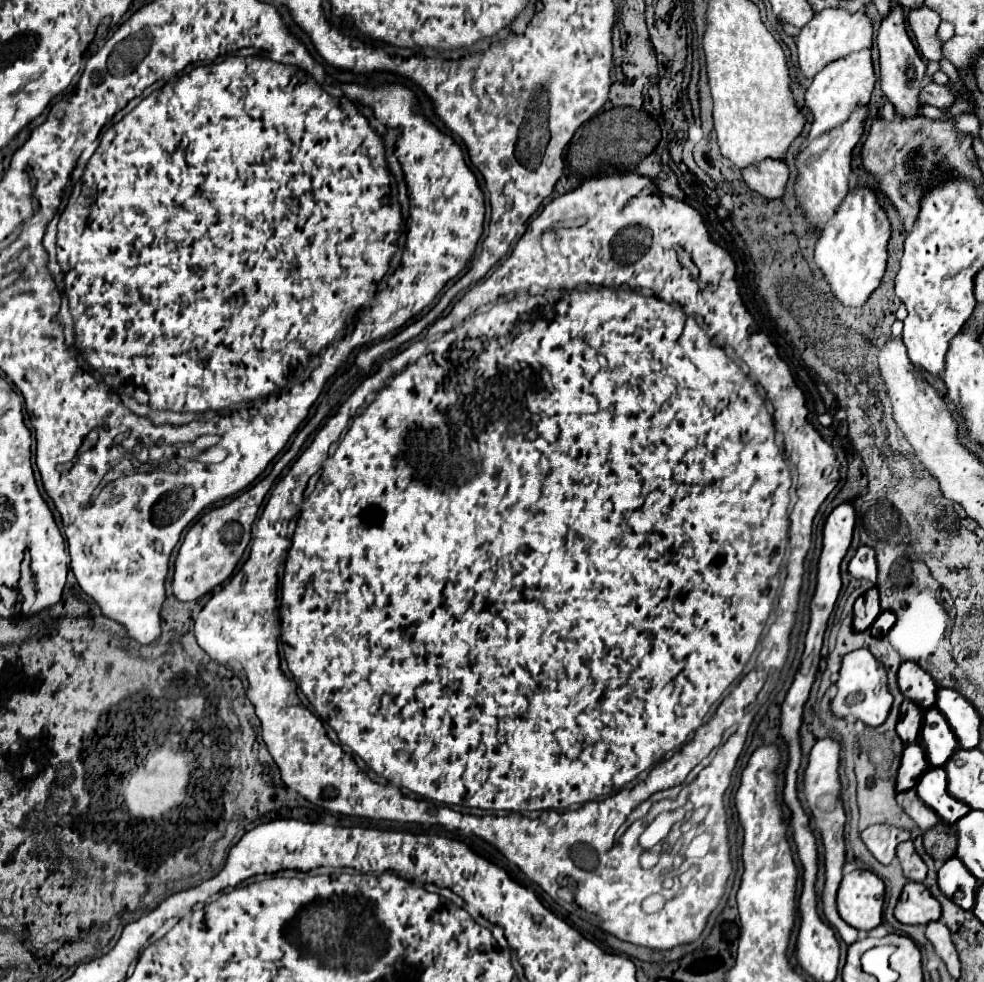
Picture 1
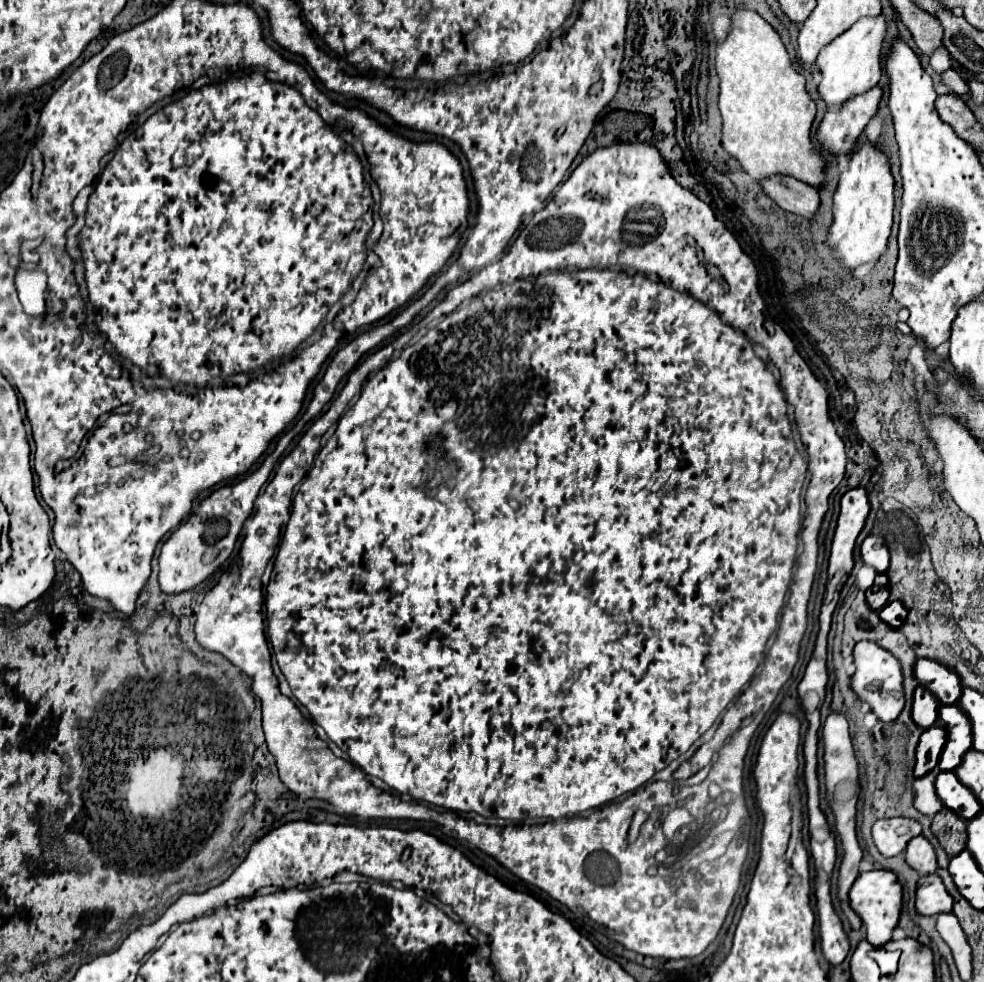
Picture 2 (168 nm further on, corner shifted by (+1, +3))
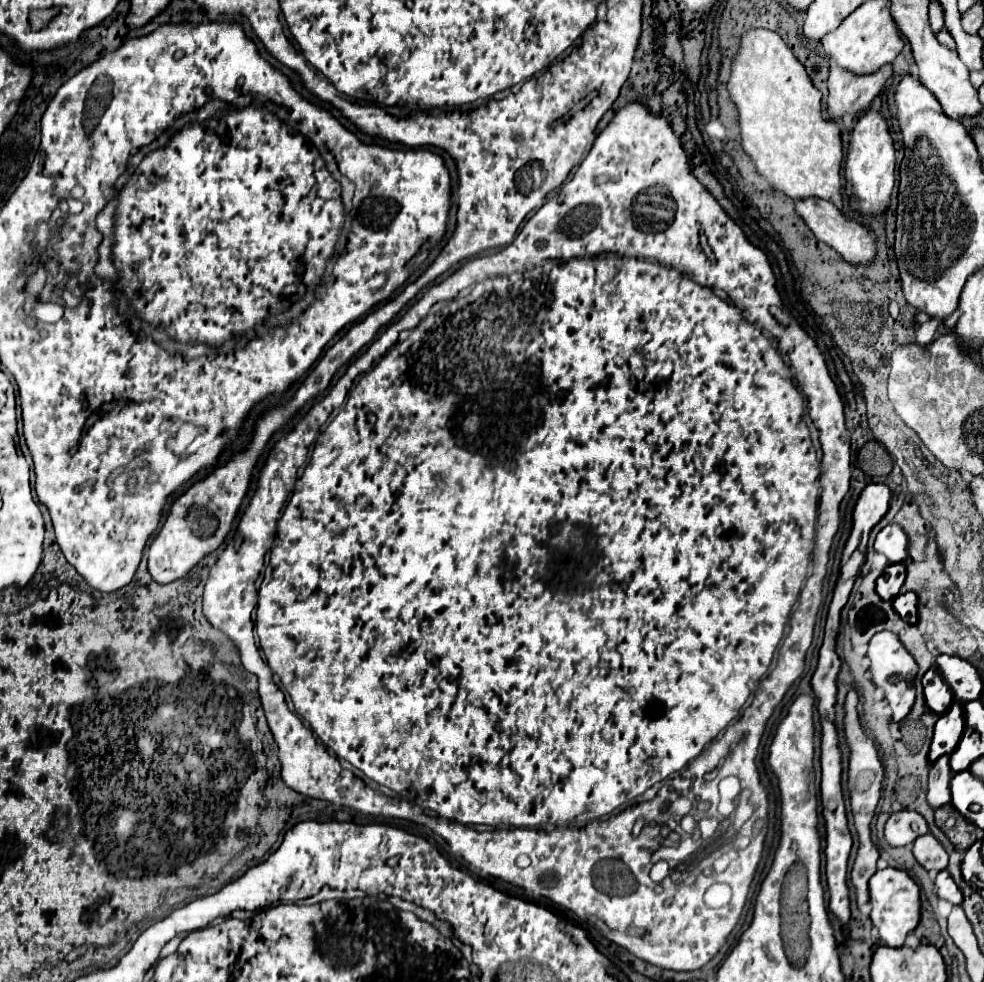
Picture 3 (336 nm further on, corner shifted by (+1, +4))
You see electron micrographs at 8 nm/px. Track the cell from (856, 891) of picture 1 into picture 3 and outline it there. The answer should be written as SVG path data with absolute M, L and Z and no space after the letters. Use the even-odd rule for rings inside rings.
M884 868L878 870L868 884L870 890L870 904L872 904L872 914L870 920L878 928L878 936L886 946L898 948L904 944L906 934L910 934L920 918L920 888L918 884L908 876L904 870L896 868Z

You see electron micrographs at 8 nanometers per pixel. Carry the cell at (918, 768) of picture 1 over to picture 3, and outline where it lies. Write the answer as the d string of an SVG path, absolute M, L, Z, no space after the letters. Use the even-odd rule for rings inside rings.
M956 702L938 718L936 726L934 726L934 738L930 744L930 752L928 752L928 762L936 762L940 756L950 754L958 742L960 742L960 734L964 730L964 718L960 714L960 706L956 706Z

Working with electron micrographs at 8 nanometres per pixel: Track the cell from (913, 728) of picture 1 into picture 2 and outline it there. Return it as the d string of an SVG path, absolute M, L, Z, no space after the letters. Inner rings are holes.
M918 687L916 697L914 697L914 709L912 709L912 719L920 727L932 727L936 723L936 711L940 709L938 699L924 687Z

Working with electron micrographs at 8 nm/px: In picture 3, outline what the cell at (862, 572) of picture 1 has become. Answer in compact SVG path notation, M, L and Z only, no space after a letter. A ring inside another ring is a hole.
M888 524L886 528L882 528L882 530L876 534L874 550L876 550L878 554L884 554L890 564L902 562L902 560L906 558L906 548L908 548L906 534L904 534L904 530L902 530L900 526L896 526L896 524Z

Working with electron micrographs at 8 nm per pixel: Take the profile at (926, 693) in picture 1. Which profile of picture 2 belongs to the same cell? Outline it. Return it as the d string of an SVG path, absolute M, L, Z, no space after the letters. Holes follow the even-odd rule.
M918 659L914 665L914 677L922 687L930 689L942 705L956 703L960 699L960 691L964 691L958 673L932 659Z

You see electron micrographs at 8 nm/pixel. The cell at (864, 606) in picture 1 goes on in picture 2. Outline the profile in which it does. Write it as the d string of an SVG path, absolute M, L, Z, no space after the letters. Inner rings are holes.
M878 573L874 585L866 591L866 599L870 603L872 609L880 609L886 605L890 597L890 591L888 591L888 575L886 573Z

